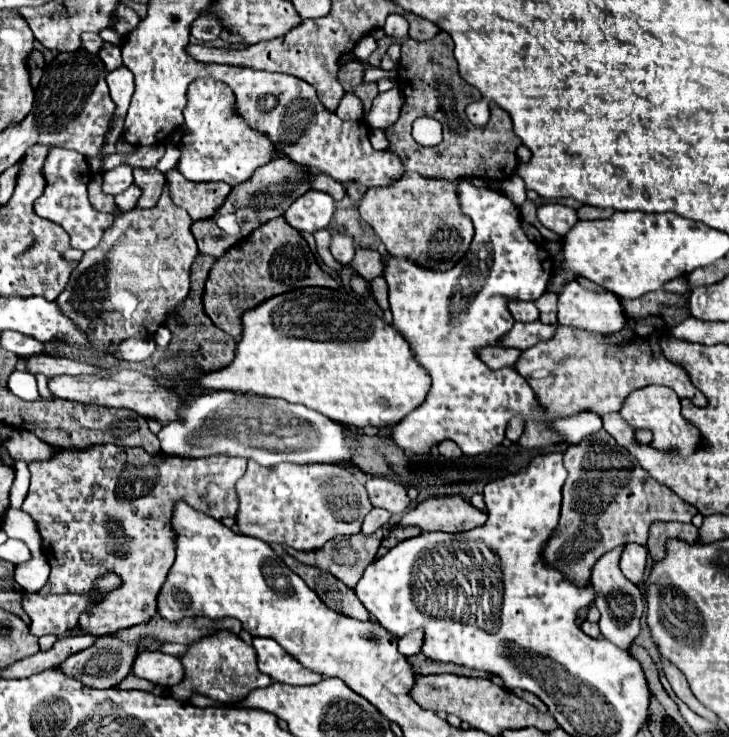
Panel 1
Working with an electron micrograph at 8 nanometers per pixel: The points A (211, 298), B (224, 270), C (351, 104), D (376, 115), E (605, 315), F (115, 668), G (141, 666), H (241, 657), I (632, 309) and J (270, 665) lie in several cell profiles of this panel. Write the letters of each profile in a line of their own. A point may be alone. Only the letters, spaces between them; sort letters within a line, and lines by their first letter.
A B
C
D
E
F
G
H
I
J

